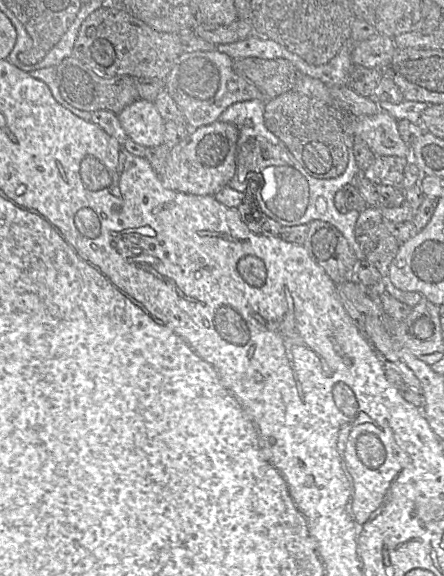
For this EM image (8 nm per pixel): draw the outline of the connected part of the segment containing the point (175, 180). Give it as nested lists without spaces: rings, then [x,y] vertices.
[[[219,120],[191,129],[184,140],[170,148],[165,167],[159,172],[163,185],[182,193],[213,196],[227,186],[236,173],[238,138],[235,125]]]

